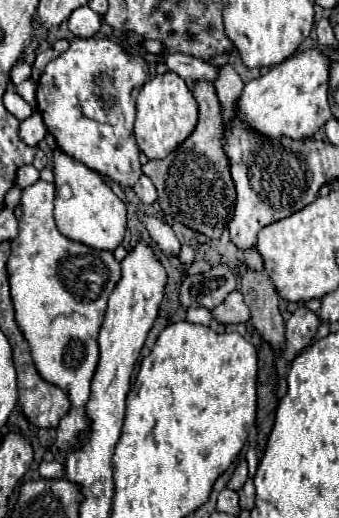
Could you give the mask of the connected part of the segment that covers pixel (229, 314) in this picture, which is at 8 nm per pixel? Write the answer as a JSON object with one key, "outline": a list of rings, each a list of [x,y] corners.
{"outline":[[[231,291],[231,295],[213,309],[213,315],[219,323],[245,323],[249,319],[249,307],[245,305],[241,291]]]}

